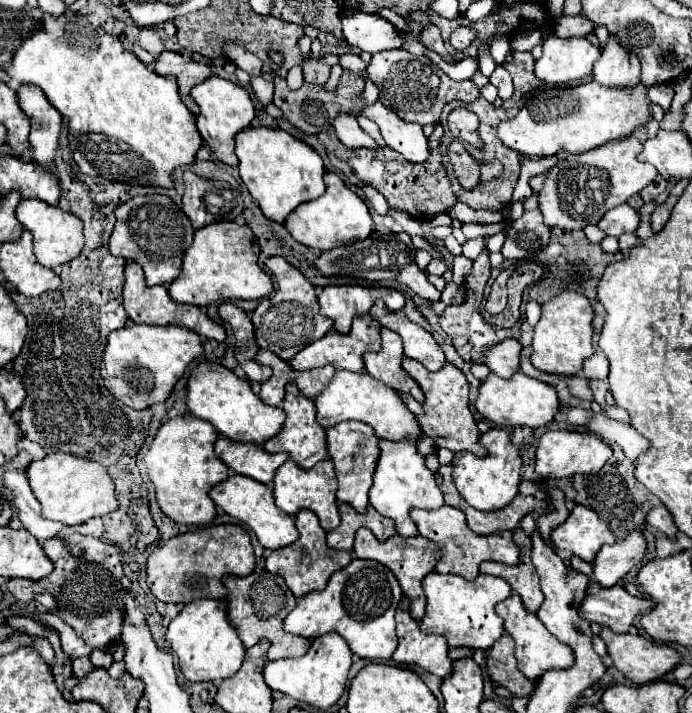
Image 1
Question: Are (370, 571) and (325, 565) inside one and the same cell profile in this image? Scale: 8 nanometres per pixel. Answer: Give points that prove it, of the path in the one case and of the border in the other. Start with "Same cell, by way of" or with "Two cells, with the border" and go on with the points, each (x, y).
Two cells, with the border (297, 599), (310, 594), (310, 592), (324, 590), (330, 576), (334, 572), (346, 568), (354, 556)

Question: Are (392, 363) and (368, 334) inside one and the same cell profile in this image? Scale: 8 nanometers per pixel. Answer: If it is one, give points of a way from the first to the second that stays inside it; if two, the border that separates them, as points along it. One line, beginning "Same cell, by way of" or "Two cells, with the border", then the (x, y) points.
Two cells, with the border (365, 369), (363, 355), (365, 355), (365, 353), (380, 351), (381, 327)

